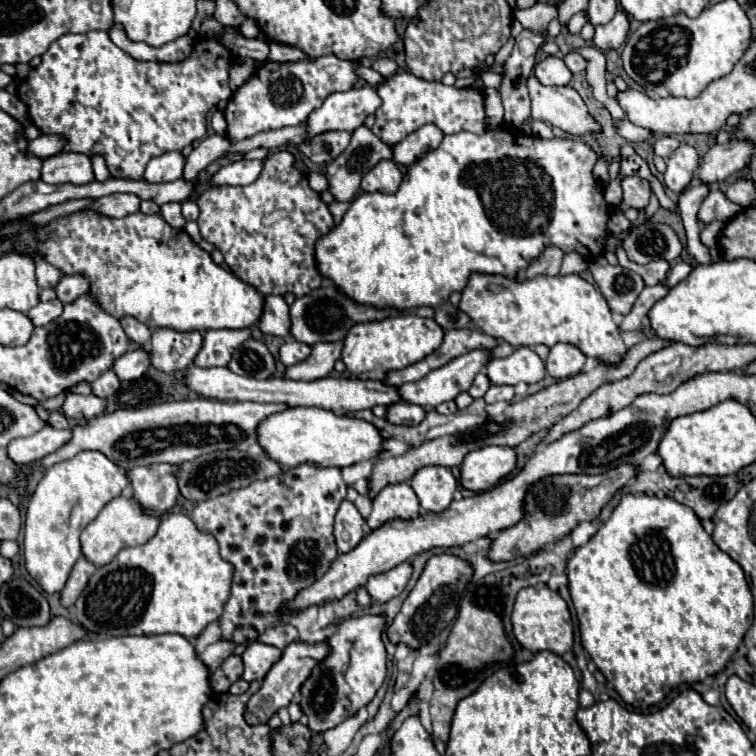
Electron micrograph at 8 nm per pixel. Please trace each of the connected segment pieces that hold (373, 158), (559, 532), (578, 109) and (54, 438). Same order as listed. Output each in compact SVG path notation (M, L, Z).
M368 126L352 132L348 148L328 164L330 192L338 202L350 202L360 192L360 178L380 160L392 160L392 148L384 144Z
M622 464L618 468L612 468L610 472L602 472L596 476L588 474L560 474L560 476L546 476L538 482L534 482L524 498L524 516L522 520L498 534L498 538L492 540L486 558L490 562L508 562L516 556L528 556L538 552L544 544L556 542L562 536L568 536L580 522L594 520L602 506L634 476L632 464Z
M532 76L528 80L528 90L530 90L531 100L531 115L523 122L518 128L520 131L524 131L525 134L532 134L530 128L530 121L541 120L550 122L558 128L562 128L564 132L572 134L572 136L582 136L586 132L594 134L600 130L600 126L594 122L594 118L588 114L588 108L584 104L584 100L580 98L580 94L576 90L572 90L570 86L544 86L536 76Z
M46 424L40 432L26 436L26 438L16 438L8 444L8 456L18 462L18 464L34 464L48 456L50 452L56 452L64 444L70 442L72 430L58 430Z

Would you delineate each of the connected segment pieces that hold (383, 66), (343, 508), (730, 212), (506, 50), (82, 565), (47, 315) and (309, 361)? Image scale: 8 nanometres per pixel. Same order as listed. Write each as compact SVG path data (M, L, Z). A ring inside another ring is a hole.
M378 58L378 60L374 60L372 68L374 68L376 72L380 72L384 78L394 76L394 74L396 74L396 70L398 70L398 66L396 66L390 58Z
M344 500L340 504L340 510L338 510L336 522L334 522L334 536L336 536L340 554L346 554L352 548L356 548L358 542L366 536L362 526L364 526L364 518L360 516L358 508L352 502Z
M710 190L710 194L706 196L706 200L702 202L702 208L700 208L700 214L698 216L700 216L700 222L702 224L710 224L712 220L728 222L740 210L742 210L742 206L732 204L722 190Z
M510 37L507 40L507 42L503 45L503 47L495 55L495 61L492 65L492 69L495 71L495 73L500 72L500 66L510 56L514 44L515 44L515 39L513 37Z
M84 556L74 564L66 586L64 586L64 590L60 592L60 596L62 596L62 606L68 606L68 608L74 606L76 598L80 596L80 592L84 590L84 586L88 584L88 580L90 580L90 576L92 576L94 572L96 572L96 566L90 564L90 560L86 560Z
M52 300L52 302L38 302L34 308L30 308L26 314L32 320L34 326L44 326L50 320L58 318L62 314L64 304L60 300Z
M314 344L312 354L284 370L284 378L290 380L320 380L334 372L334 362L340 358L338 344Z

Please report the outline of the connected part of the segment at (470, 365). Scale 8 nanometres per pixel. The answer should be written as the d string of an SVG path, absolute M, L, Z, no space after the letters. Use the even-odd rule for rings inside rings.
M474 350L464 356L454 358L442 368L436 368L428 376L418 382L402 384L398 388L398 396L404 402L432 406L436 408L442 402L454 400L460 392L466 392L474 380L474 376L488 364L486 350Z

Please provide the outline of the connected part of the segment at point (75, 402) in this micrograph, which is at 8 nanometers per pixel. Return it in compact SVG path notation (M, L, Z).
M66 392L66 400L64 400L62 410L64 410L66 418L92 420L94 416L98 416L106 410L106 400L98 398L94 394L82 396L82 394L76 394L76 392Z

